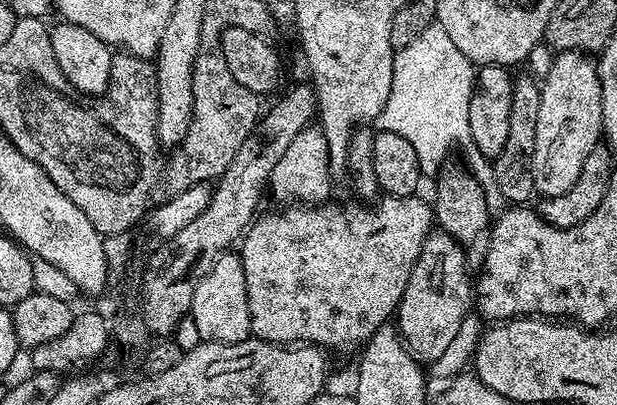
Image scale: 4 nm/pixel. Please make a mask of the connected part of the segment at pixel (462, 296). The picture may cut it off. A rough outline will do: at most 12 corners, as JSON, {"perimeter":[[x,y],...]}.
{"perimeter":[[431,232],[395,325],[422,364],[461,334],[475,302],[463,248]]}

